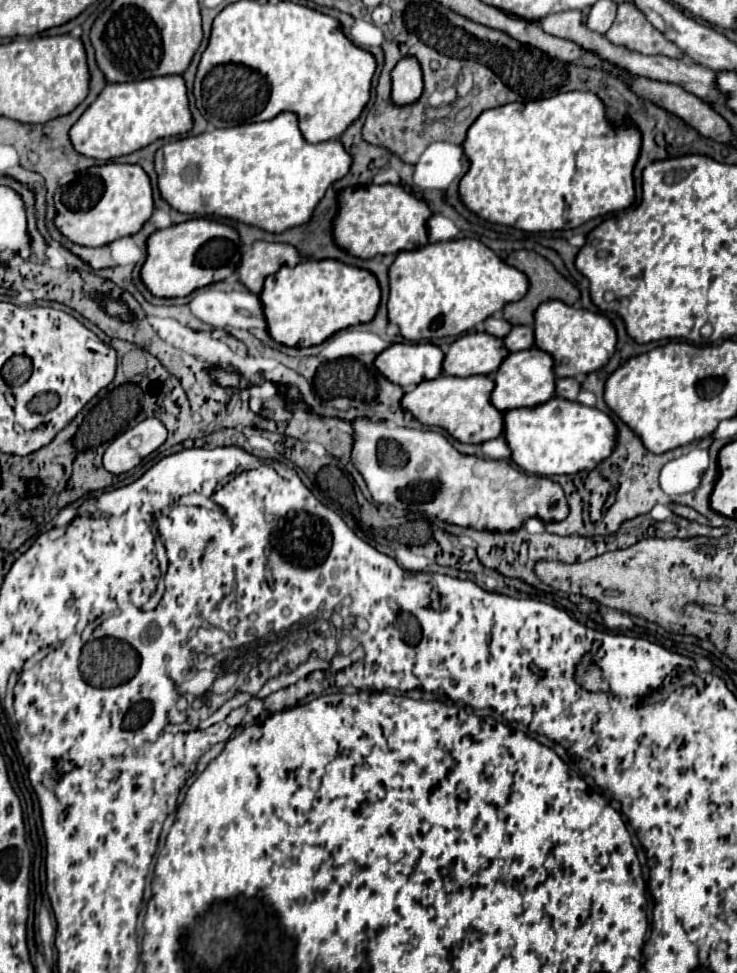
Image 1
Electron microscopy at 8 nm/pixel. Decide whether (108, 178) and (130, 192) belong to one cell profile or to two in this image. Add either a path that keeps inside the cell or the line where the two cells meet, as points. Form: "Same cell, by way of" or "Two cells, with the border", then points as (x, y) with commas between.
Same cell, by way of (120, 184)

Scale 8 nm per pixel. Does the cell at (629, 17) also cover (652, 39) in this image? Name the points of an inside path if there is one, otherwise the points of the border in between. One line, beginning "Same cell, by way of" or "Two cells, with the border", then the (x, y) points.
Same cell, by way of (637, 31)

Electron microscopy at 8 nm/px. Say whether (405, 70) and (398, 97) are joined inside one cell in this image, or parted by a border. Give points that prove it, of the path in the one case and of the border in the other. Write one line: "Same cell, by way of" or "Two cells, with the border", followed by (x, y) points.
Same cell, by way of (400, 83)

